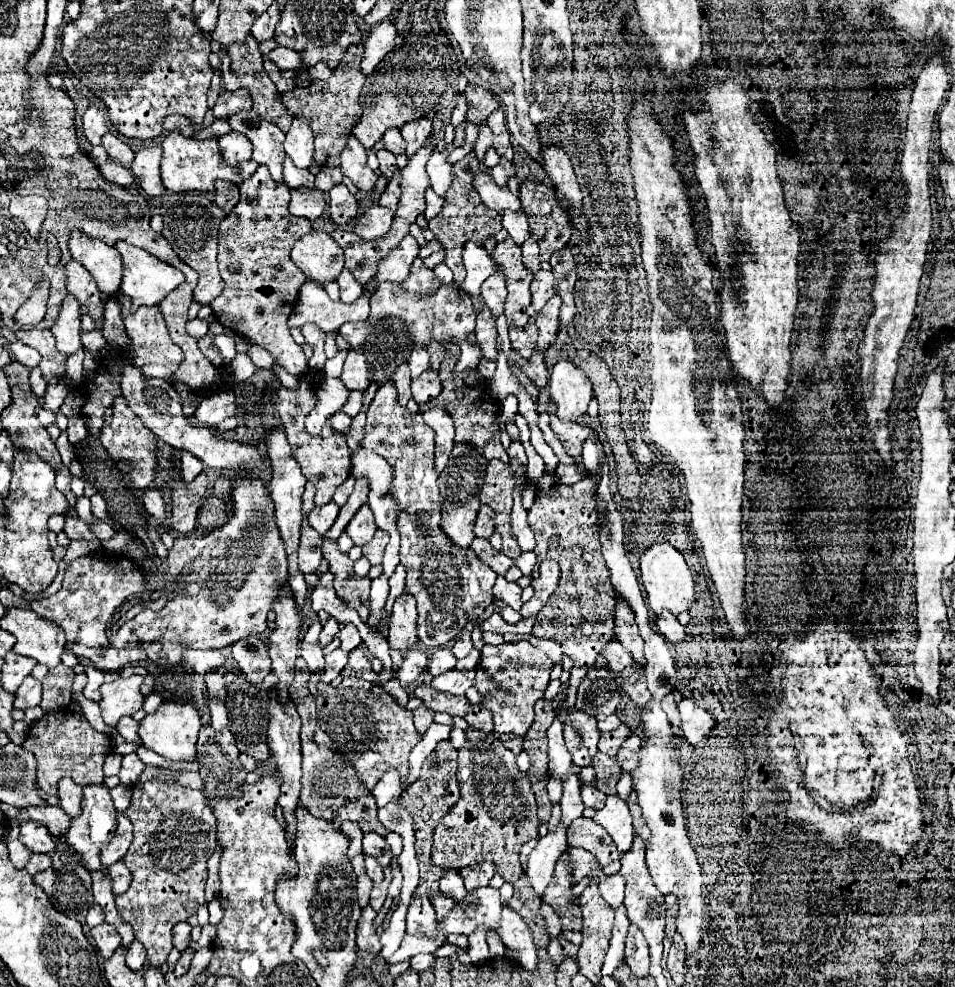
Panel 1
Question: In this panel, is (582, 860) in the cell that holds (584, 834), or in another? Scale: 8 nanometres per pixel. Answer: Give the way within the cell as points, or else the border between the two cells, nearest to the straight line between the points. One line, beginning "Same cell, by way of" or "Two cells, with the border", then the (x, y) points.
Two cells, with the border (568, 848), (586, 849), (589, 853), (593, 854), (601, 869)

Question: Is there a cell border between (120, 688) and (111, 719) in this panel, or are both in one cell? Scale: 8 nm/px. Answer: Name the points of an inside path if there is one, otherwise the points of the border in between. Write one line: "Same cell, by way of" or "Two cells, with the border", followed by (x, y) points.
Same cell, by way of (112, 704)

